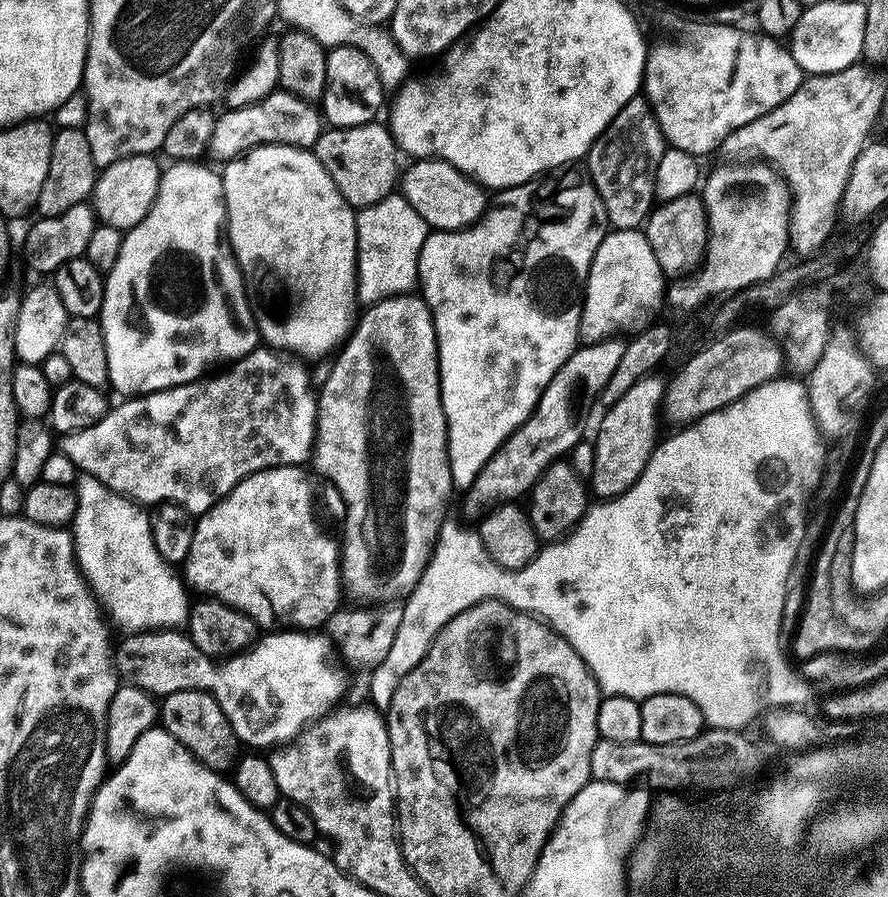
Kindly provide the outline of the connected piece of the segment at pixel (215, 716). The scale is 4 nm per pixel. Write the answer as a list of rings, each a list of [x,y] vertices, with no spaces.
[[[194,689],[182,690],[163,697],[161,704],[164,705],[158,709],[158,720],[164,731],[169,732],[178,742],[182,742],[182,746],[186,746],[201,764],[205,764],[217,774],[224,774],[227,773],[228,767],[231,769],[237,763],[238,737],[213,695]]]

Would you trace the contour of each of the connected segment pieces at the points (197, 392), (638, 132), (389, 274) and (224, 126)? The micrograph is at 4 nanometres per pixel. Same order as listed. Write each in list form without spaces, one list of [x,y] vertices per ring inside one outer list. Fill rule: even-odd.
[[[257,350],[220,370],[225,370],[225,372],[220,372],[217,376],[210,377],[211,375],[209,375],[207,378],[191,380],[188,384],[180,384],[177,388],[166,388],[162,392],[141,394],[135,398],[125,399],[123,401],[125,404],[120,404],[117,408],[115,405],[98,423],[89,427],[92,432],[104,432],[104,468],[100,468],[100,474],[96,479],[102,481],[112,491],[120,493],[121,496],[127,496],[128,499],[136,501],[141,506],[175,502],[187,508],[189,513],[203,514],[216,503],[218,497],[225,496],[238,481],[244,480],[251,472],[263,472],[266,468],[275,468],[280,465],[303,465],[303,460],[307,456],[309,459],[314,448],[314,427],[318,400],[314,395],[314,388],[312,392],[311,386],[308,385],[307,374],[294,364],[296,362],[290,358],[279,360],[276,356],[279,355],[272,350]]]
[[[638,94],[606,126],[606,130],[588,150],[586,171],[592,177],[602,206],[613,229],[639,229],[654,207],[652,183],[658,162],[666,150],[666,141],[647,99]]]
[[[399,194],[382,198],[382,202],[374,202],[374,206],[356,212],[356,279],[358,296],[363,303],[365,300],[372,306],[387,301],[390,296],[411,293],[417,287],[420,251],[429,231],[422,214]]]
[[[277,90],[260,101],[246,108],[234,108],[217,115],[216,125],[210,143],[210,152],[227,162],[243,157],[260,147],[261,144],[289,144],[291,148],[311,149],[322,131],[322,116],[307,101],[291,96],[289,92]]]

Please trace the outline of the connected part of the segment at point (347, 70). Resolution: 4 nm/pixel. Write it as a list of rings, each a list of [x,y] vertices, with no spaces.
[[[334,48],[328,52],[326,62],[326,86],[322,101],[322,116],[331,127],[349,128],[359,124],[371,124],[386,104],[386,89],[379,82],[375,66],[358,48]]]

